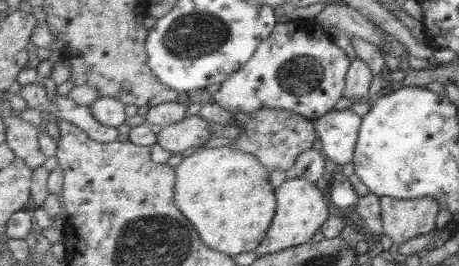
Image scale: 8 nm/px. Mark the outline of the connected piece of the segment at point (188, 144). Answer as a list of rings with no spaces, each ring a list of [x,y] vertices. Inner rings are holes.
[[[197,113],[183,122],[171,125],[159,134],[159,145],[173,155],[194,147],[198,150],[211,139],[209,123]]]

